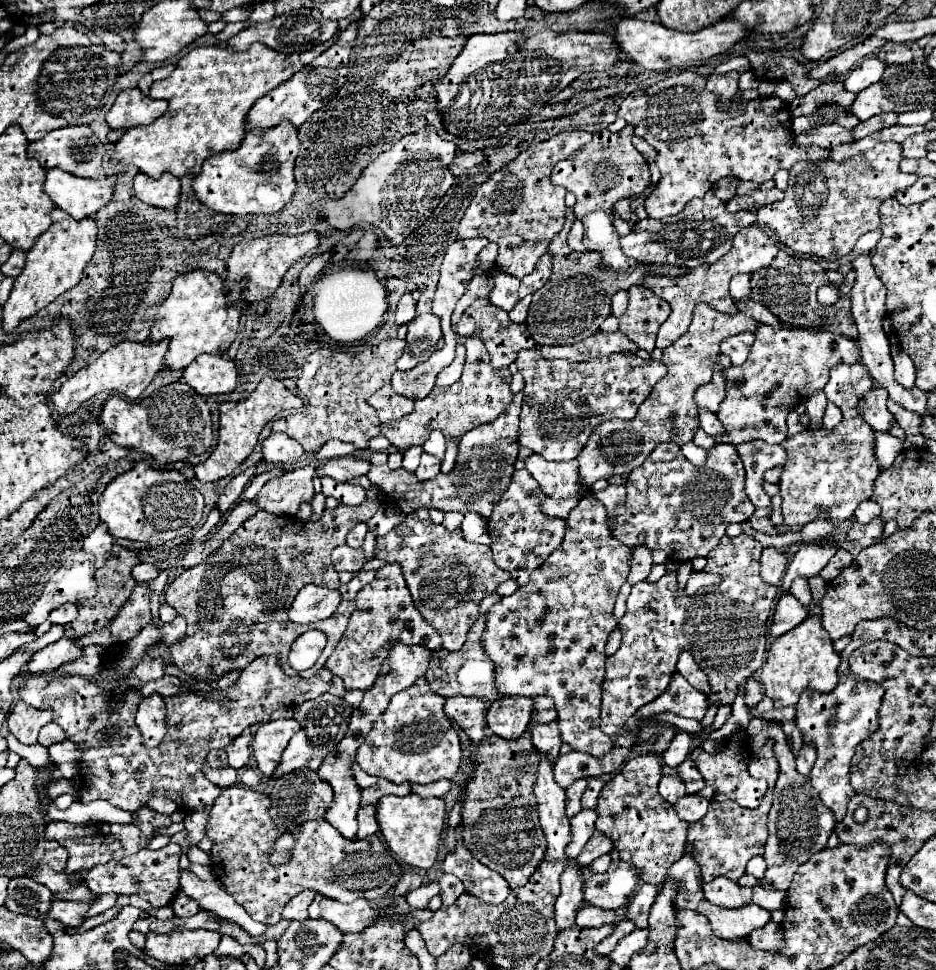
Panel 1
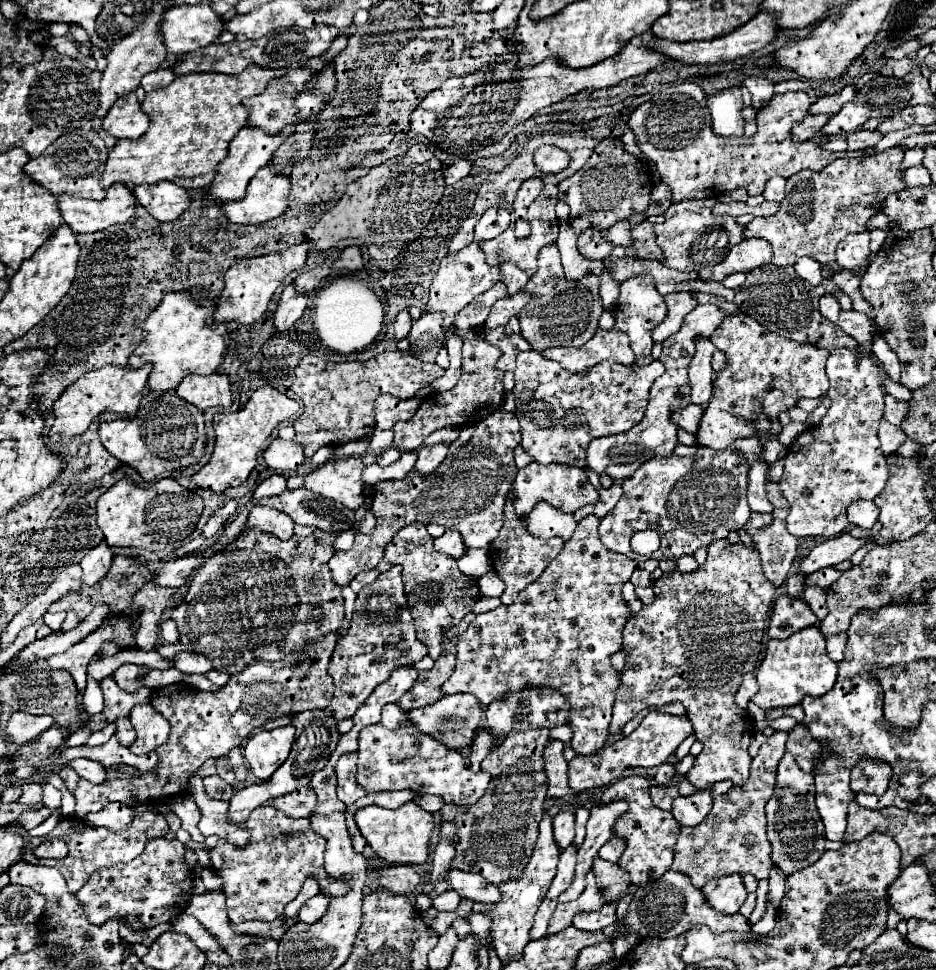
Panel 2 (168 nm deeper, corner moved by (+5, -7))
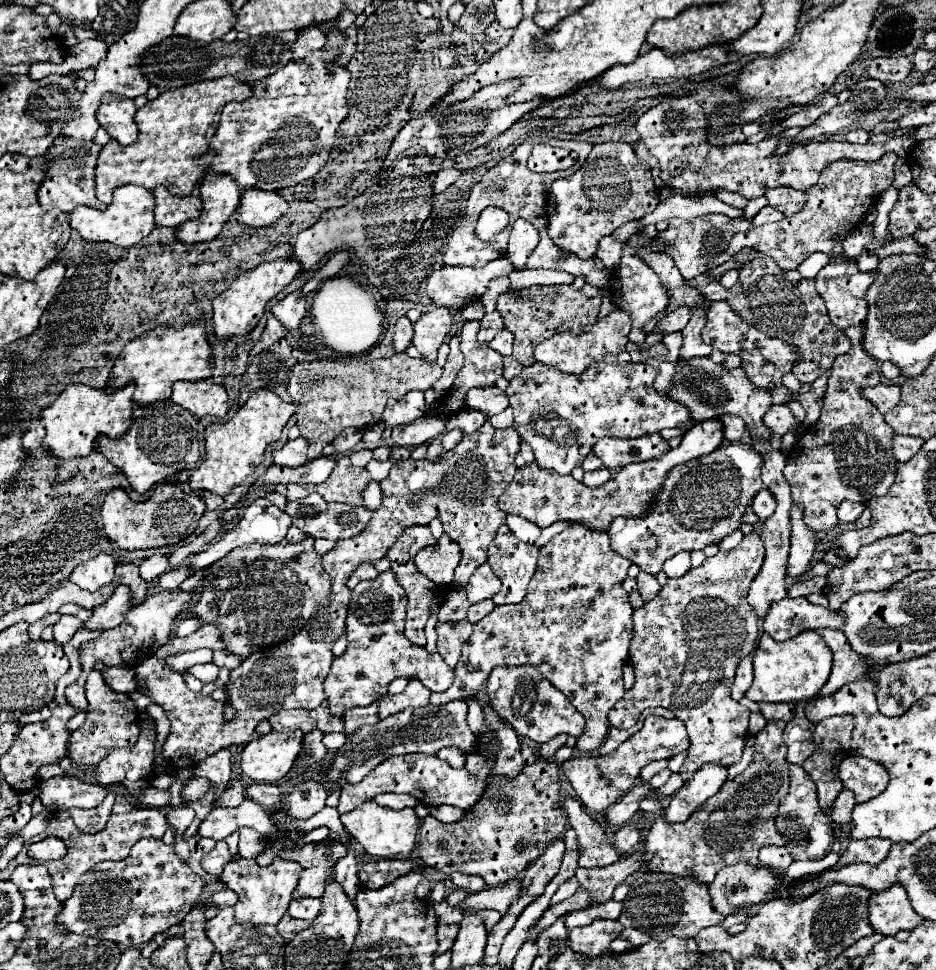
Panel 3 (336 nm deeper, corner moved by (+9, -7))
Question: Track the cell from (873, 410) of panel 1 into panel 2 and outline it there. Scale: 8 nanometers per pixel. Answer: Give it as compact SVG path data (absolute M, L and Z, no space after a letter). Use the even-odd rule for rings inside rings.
M885 418L881 420L879 424L879 440L881 440L881 450L885 452L885 456L889 454L895 454L899 444L905 440L905 432L899 428L899 426L893 426L889 424Z

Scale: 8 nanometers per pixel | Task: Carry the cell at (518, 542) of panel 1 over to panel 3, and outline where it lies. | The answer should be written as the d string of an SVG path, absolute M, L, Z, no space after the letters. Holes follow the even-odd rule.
M503 524L489 544L489 566L497 572L503 586L495 594L495 604L519 604L525 598L527 584L535 574L539 548L515 538Z

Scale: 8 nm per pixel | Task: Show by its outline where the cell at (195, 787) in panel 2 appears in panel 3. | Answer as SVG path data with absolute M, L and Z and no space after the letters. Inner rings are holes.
M249 828L239 830L239 854L243 858L255 858L259 852L263 852L263 838Z

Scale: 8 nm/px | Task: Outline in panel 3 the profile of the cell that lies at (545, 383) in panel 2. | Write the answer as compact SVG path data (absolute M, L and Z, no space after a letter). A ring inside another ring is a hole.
M537 362L515 376L505 390L515 414L513 428L533 448L541 468L569 474L583 464L599 438L639 438L663 428L679 428L691 418L687 408L653 388L655 376L653 366L633 362L599 362L583 374L563 374Z

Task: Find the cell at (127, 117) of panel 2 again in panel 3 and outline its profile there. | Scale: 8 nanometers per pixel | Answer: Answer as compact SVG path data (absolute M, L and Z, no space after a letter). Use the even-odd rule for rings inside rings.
M105 94L97 108L97 122L119 144L127 146L137 140L137 124L133 120L137 108L133 100L115 94Z

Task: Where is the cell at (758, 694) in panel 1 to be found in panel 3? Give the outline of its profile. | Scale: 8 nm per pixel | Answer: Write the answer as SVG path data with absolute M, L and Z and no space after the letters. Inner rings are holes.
M745 656L739 662L737 672L735 672L735 682L733 682L733 688L731 688L731 698L739 702L745 696L745 690L751 686L751 682L753 682L753 662L751 662L751 656Z

